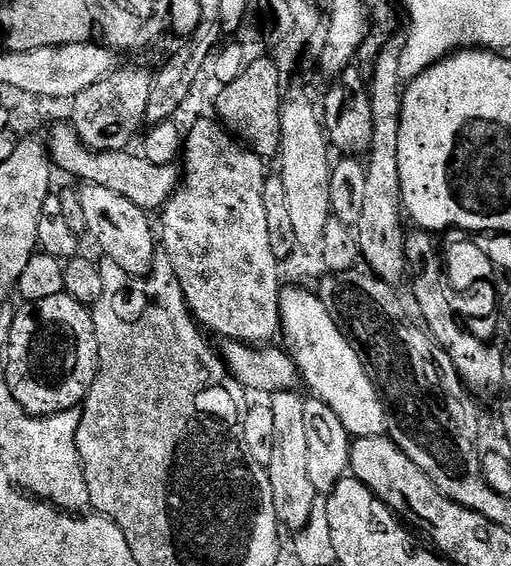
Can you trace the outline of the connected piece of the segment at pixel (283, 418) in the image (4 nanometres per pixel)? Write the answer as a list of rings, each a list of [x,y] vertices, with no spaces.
[[[281,392],[271,395],[270,405],[274,412],[274,456],[270,456],[270,464],[266,468],[270,488],[274,492],[274,508],[276,516],[280,519],[281,527],[299,532],[310,520],[310,512],[314,512],[317,492],[314,484],[310,484],[310,475],[306,468],[306,408],[304,398],[296,392]]]

